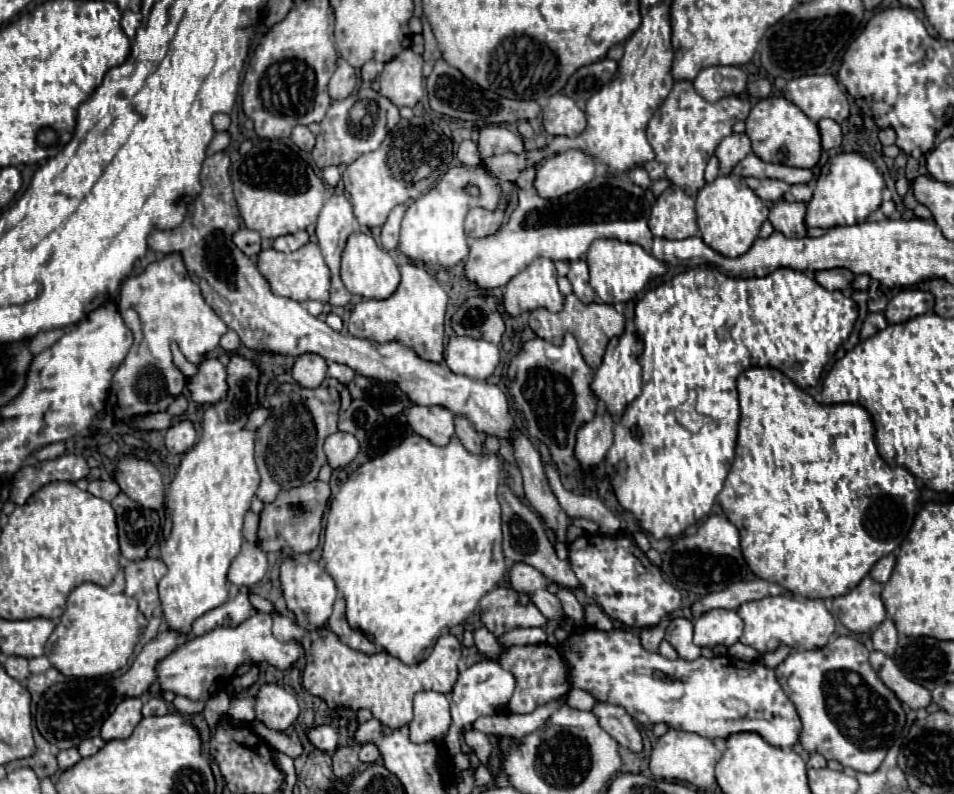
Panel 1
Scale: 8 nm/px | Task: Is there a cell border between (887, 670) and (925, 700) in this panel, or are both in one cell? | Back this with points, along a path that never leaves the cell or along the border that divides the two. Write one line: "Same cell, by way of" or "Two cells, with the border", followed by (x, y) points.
Same cell, by way of (922, 695)

